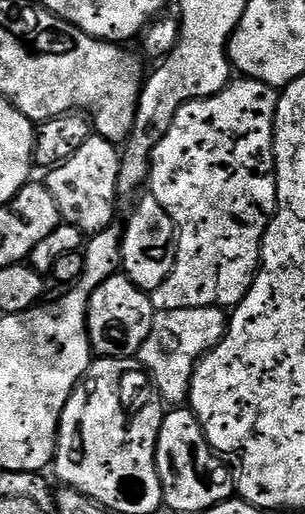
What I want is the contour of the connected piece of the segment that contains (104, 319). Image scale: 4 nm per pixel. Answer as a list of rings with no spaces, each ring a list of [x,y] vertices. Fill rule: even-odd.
[[[125,273],[113,274],[96,292],[90,294],[86,309],[86,331],[90,337],[90,348],[95,355],[104,358],[132,358],[142,351],[148,332],[152,332],[155,316],[150,294],[141,290]]]

